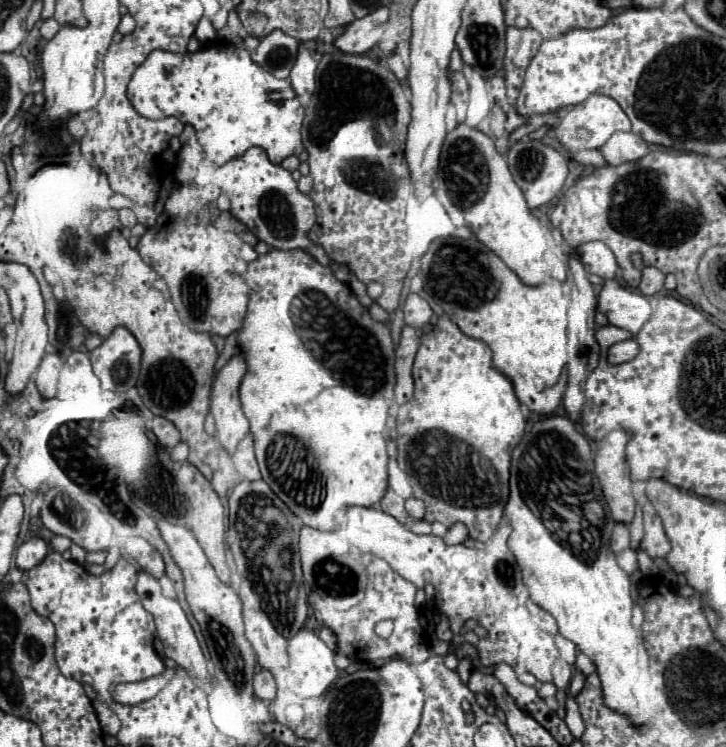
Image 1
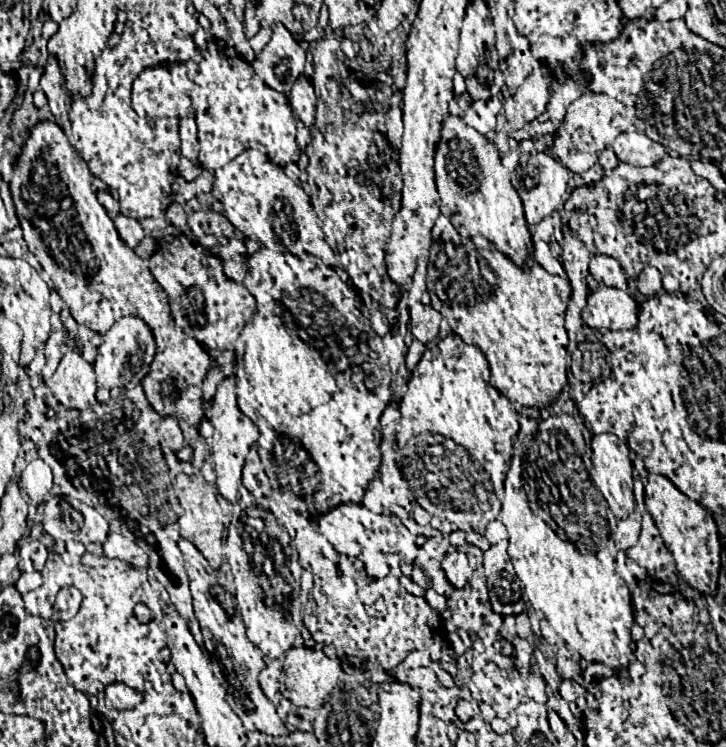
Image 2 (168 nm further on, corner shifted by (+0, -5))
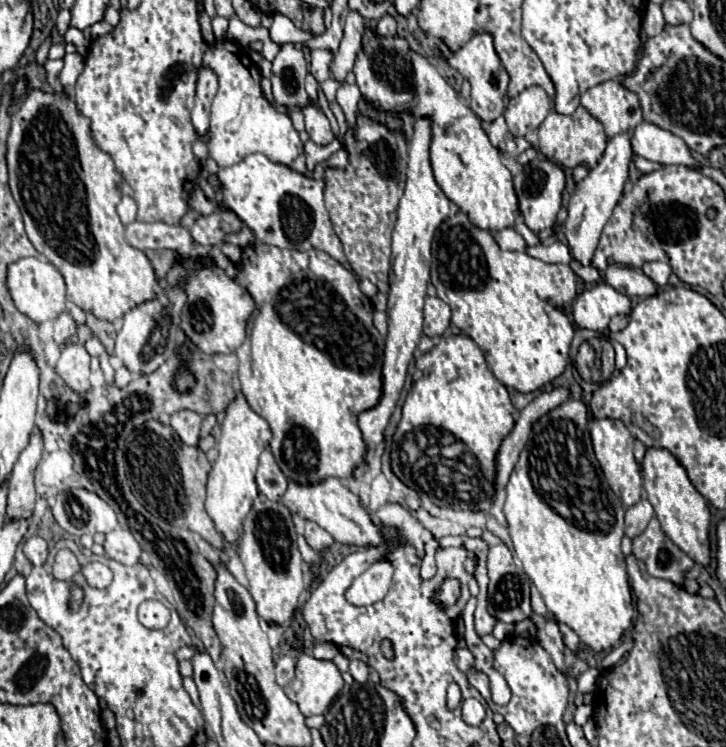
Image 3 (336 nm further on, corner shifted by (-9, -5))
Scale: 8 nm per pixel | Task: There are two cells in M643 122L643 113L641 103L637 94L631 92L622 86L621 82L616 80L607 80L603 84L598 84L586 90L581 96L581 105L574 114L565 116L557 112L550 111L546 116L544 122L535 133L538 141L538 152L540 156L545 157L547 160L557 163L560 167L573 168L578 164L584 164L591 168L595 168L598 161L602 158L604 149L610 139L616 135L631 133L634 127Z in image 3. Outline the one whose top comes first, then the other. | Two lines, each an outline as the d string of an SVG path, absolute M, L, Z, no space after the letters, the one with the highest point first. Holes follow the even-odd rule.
M607 80L603 84L598 84L598 86L586 90L581 96L581 105L592 117L601 122L607 140L616 135L631 133L636 125L643 122L638 95L624 88L621 82L616 80Z
M582 105L570 116L561 115L551 110L537 129L535 137L538 141L540 156L557 163L560 167L570 169L574 169L578 164L587 165L589 169L595 168L609 141L601 122L592 117Z

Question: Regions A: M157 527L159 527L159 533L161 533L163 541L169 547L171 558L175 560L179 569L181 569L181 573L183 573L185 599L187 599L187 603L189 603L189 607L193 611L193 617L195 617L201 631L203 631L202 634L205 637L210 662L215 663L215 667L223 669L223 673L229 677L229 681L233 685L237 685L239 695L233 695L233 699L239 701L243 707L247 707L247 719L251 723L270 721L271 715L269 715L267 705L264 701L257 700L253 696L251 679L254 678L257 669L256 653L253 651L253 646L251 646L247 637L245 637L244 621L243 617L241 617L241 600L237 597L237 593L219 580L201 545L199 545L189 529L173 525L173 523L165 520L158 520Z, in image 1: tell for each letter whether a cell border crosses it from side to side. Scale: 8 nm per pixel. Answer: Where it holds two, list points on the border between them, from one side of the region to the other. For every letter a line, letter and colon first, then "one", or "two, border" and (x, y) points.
A: one

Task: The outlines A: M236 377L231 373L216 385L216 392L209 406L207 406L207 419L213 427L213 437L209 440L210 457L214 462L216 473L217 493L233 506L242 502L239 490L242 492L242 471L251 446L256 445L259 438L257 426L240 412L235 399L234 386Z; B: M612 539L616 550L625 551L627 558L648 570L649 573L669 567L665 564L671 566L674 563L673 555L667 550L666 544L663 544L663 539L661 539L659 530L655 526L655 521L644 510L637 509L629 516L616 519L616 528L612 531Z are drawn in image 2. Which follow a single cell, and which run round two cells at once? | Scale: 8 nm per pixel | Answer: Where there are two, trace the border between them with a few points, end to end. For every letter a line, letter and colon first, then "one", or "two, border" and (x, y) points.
A: one
B: two, border (641, 510), (641, 521), (637, 538), (634, 543), (624, 550)

